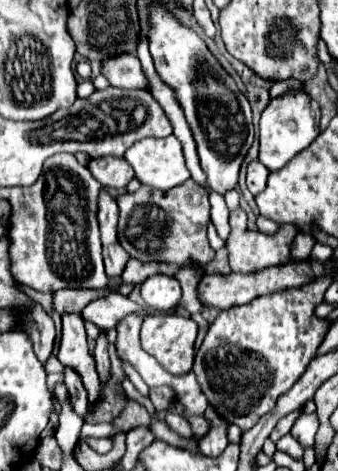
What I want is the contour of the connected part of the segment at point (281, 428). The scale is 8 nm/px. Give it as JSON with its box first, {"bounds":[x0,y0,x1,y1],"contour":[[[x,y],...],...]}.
{"bounds":[270,408,302,442],"contour":[[[298,408],[298,410],[294,410],[292,414],[288,414],[288,416],[284,416],[284,418],[282,418],[282,420],[280,420],[278,424],[276,424],[276,430],[274,430],[272,434],[270,434],[270,438],[272,438],[274,442],[276,442],[278,438],[282,438],[284,434],[288,434],[288,432],[290,432],[290,428],[292,428],[292,424],[294,424],[296,422],[296,418],[298,418],[298,416],[302,414],[300,410],[302,410],[302,408]]]}

